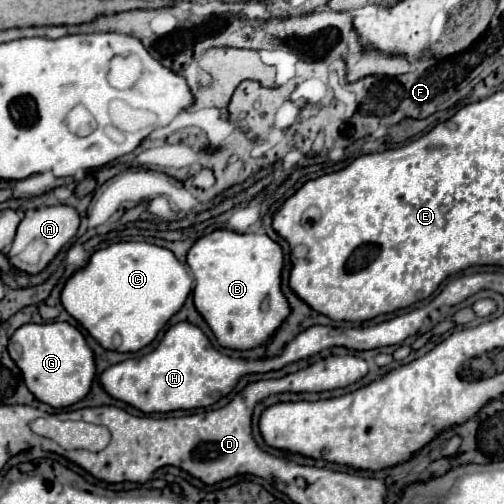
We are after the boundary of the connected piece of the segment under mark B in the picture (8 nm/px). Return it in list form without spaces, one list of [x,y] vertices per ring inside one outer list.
[[[215,230],[193,244],[187,254],[187,264],[195,278],[193,302],[223,348],[257,348],[269,342],[287,320],[291,306],[281,288],[283,260],[283,248],[267,234]]]

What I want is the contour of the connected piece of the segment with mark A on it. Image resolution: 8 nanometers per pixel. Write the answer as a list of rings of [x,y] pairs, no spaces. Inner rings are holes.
[[[61,204],[61,206],[47,206],[47,208],[27,210],[23,220],[17,226],[17,234],[13,238],[7,260],[11,262],[13,268],[17,268],[21,272],[39,274],[61,252],[61,248],[77,234],[77,228],[79,228],[79,214],[71,206]]]

